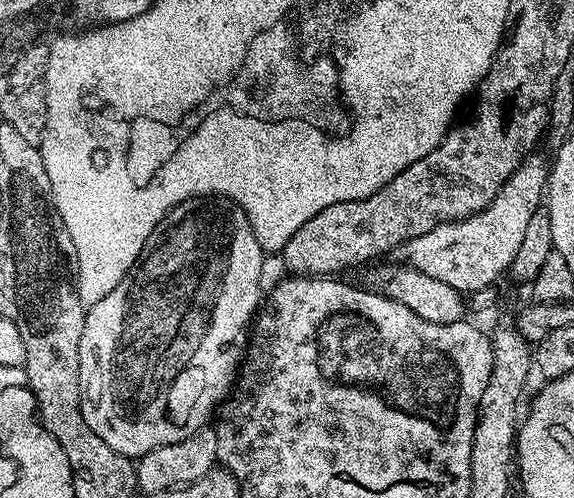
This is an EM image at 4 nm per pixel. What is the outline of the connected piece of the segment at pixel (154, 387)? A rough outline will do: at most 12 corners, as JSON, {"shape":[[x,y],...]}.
{"shape":[[229,198],[150,232],[78,344],[139,460],[232,392],[266,252]]}

